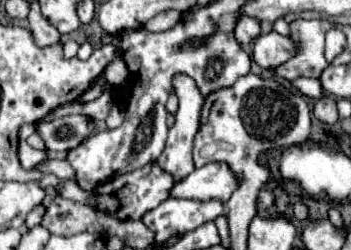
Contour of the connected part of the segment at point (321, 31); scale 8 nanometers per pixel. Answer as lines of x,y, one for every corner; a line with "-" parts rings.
296,21
290,23
292,41
298,43
298,55
276,69
276,75
282,79
298,79
298,77
320,77
328,67
324,59
324,35
332,29
328,21

